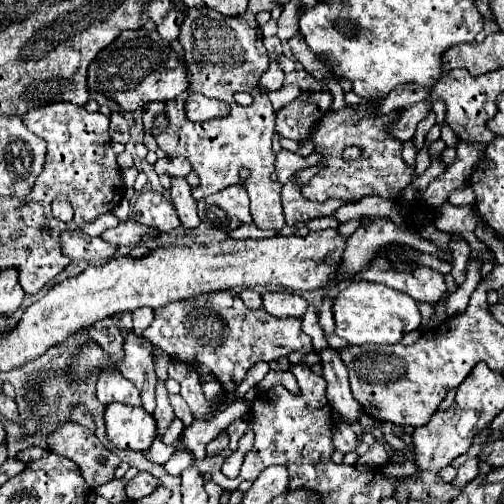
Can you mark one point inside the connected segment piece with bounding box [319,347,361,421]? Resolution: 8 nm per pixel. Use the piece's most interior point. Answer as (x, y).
(334, 370)

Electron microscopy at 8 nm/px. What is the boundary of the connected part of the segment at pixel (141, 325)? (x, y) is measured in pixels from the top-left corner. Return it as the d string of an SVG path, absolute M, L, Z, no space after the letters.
M141 307L132 312L133 332L136 335L142 335L154 319L154 310L150 307Z

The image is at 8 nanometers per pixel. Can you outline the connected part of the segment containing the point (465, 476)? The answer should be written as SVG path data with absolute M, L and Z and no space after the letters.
M476 458L467 460L463 465L457 470L456 477L451 482L451 484L457 488L463 488L466 483L473 480L477 475L479 475L479 460Z

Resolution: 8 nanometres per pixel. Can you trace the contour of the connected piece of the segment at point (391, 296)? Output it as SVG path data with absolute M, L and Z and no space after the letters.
M359 281L351 283L333 301L333 315L335 315L335 333L343 337L349 345L365 345L365 343L375 343L375 345L393 345L403 339L407 331L419 329L421 325L421 313L407 297L405 293L399 293L395 289L389 289L387 285L379 283L369 283L369 281Z

